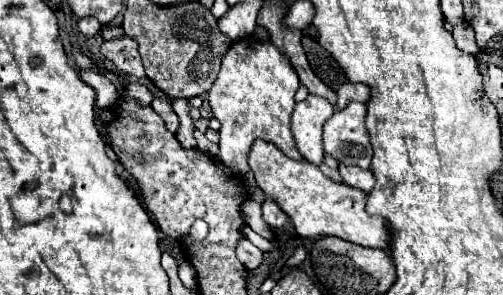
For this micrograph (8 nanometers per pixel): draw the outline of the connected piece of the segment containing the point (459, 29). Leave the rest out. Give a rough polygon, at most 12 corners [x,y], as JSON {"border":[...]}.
{"border":[[465,22],[451,30],[459,50],[477,54],[473,28]]}

